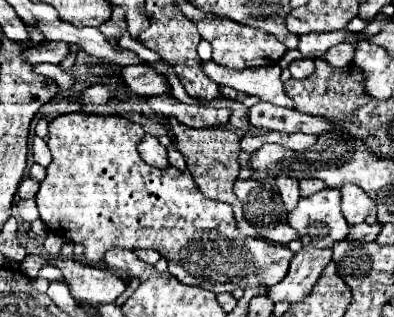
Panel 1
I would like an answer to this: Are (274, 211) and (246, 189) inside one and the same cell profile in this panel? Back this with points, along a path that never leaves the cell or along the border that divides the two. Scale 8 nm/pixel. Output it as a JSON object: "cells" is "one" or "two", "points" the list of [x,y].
{"cells":"one","points":[[252,184]]}

